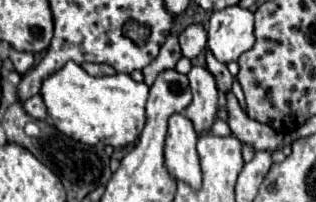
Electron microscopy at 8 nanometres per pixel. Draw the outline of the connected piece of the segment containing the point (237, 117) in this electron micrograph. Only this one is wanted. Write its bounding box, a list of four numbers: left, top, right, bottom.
[227,94,283,152]

